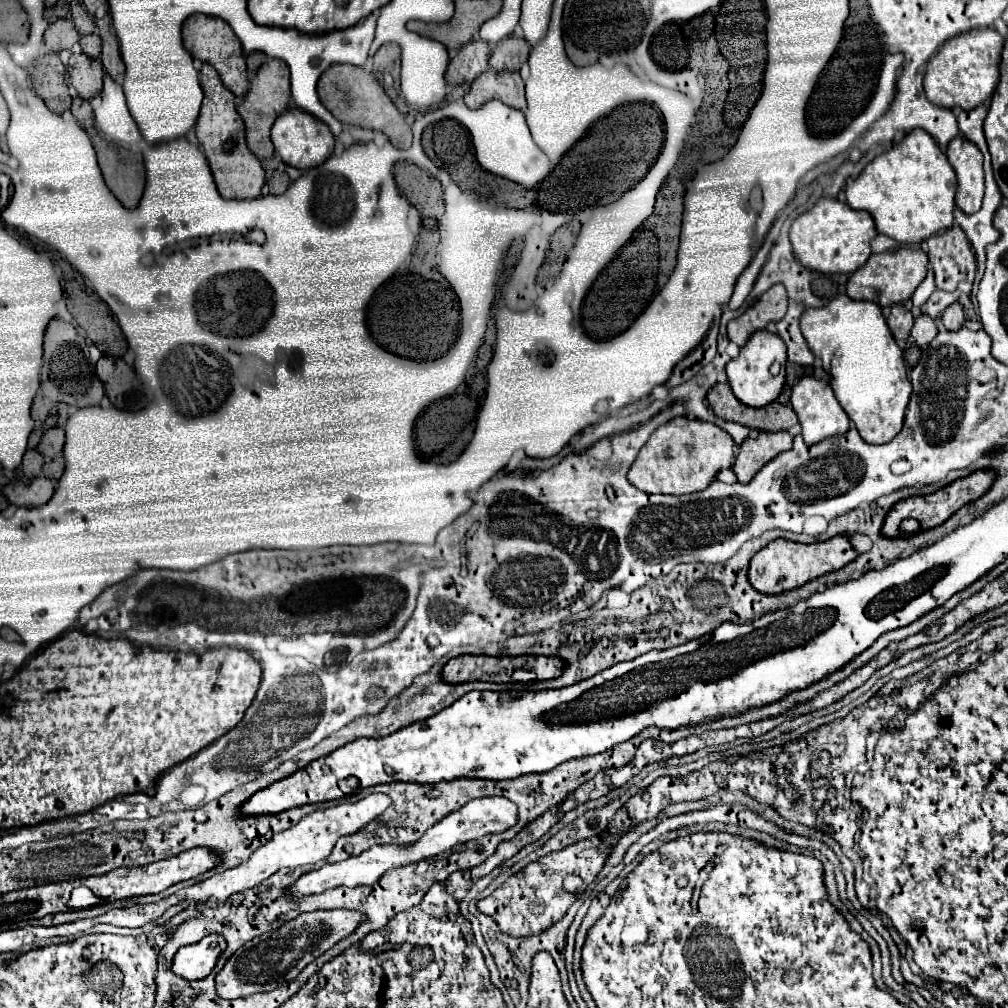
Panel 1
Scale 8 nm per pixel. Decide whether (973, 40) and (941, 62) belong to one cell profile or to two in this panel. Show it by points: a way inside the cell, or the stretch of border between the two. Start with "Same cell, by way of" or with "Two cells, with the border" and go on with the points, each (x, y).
Same cell, by way of (963, 43)

